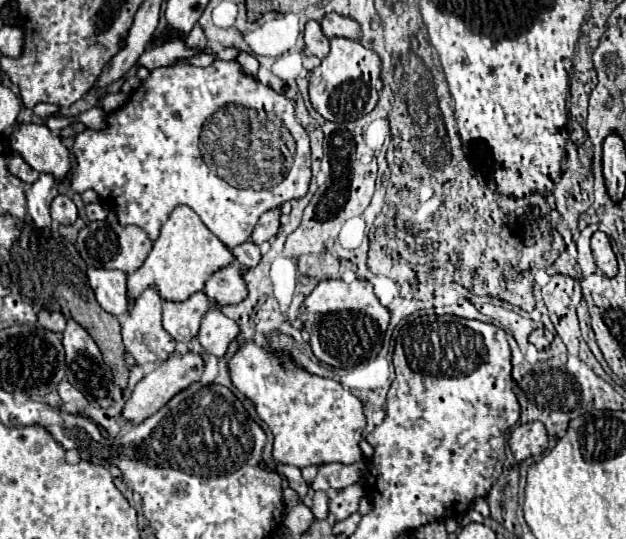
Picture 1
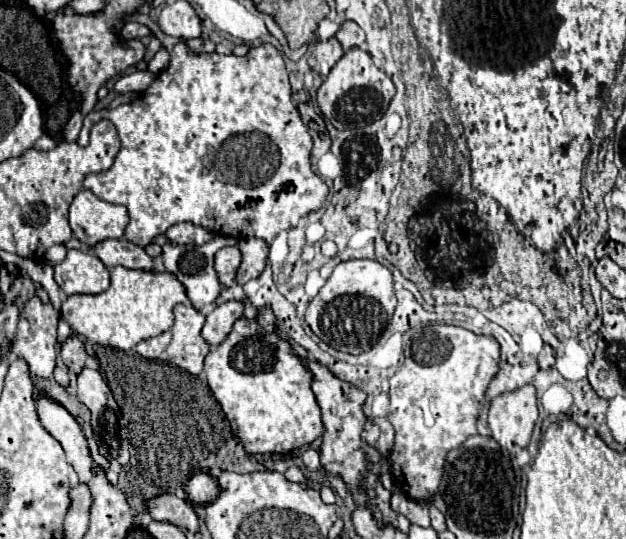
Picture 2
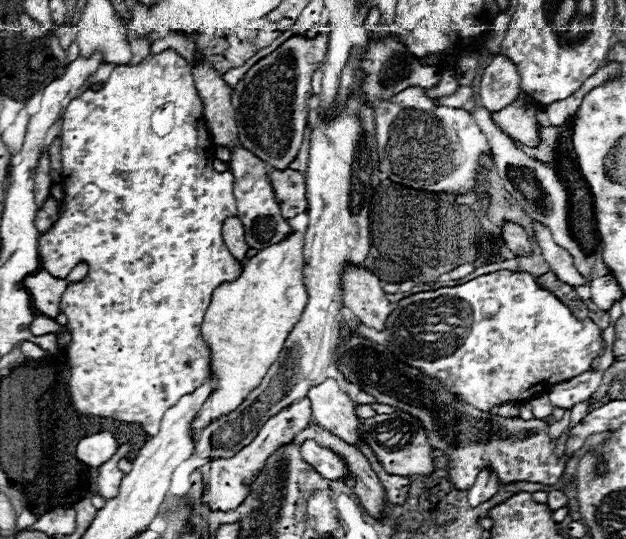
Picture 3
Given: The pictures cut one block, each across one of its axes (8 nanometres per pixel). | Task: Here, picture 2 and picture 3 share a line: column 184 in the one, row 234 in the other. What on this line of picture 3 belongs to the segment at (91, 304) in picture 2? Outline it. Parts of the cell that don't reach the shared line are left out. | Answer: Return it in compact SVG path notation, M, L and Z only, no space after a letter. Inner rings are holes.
M292 232L280 244L272 244L272 246L260 250L256 256L246 260L244 272L236 280L224 282L222 286L216 288L210 308L208 308L202 328L200 328L200 336L210 350L208 378L212 374L216 374L216 390L208 396L208 400L204 402L196 420L192 422L194 432L200 434L212 420L218 420L220 416L234 412L246 400L246 396L254 388L258 388L258 384L266 376L268 368L276 362L276 358L288 338L288 332L294 328L306 302L308 302L308 294L302 284L302 234L300 232Z

